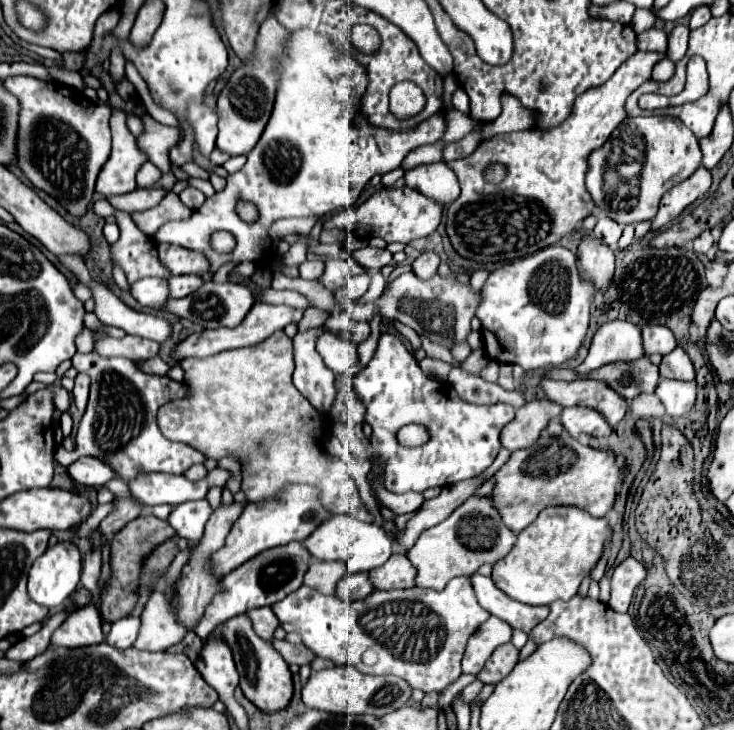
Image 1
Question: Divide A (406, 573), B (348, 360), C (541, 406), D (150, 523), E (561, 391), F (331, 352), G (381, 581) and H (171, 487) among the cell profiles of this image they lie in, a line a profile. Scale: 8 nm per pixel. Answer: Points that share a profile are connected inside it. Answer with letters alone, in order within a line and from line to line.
A G
B F
C
D
E
H

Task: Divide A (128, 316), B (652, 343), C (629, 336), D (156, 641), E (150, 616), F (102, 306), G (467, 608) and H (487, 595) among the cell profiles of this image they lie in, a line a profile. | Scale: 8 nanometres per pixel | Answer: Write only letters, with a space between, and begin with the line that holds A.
A F
B
C
D E
G
H

